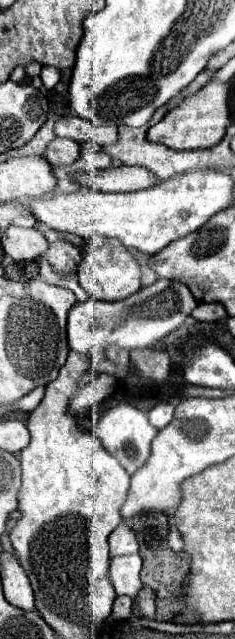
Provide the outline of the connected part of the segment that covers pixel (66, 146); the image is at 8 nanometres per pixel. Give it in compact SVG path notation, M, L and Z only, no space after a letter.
M54 138L46 152L44 158L52 164L52 166L64 166L64 164L74 164L80 156L80 144L68 138Z

